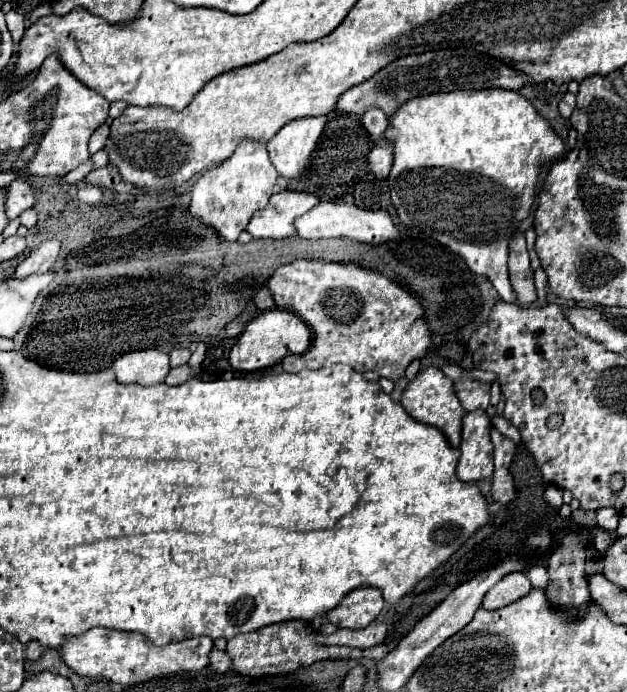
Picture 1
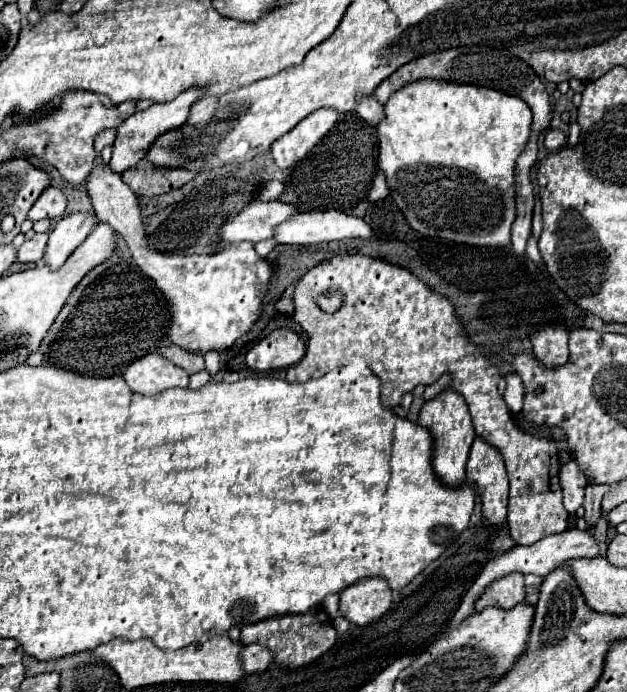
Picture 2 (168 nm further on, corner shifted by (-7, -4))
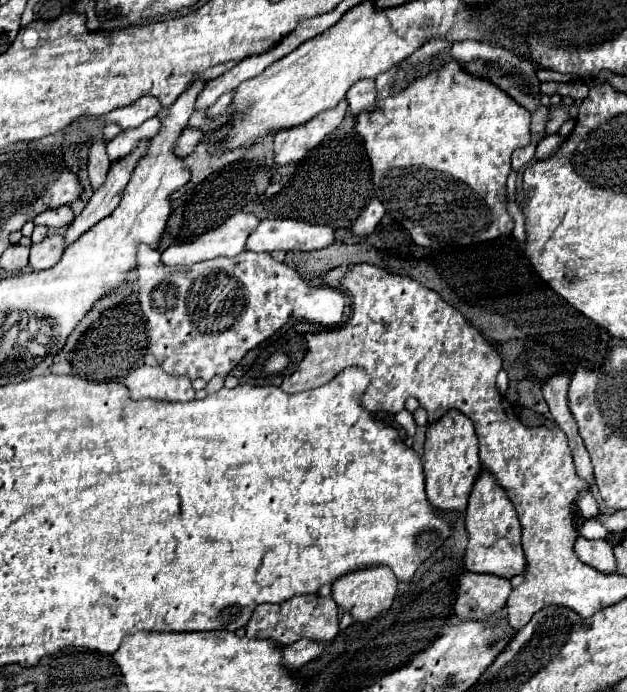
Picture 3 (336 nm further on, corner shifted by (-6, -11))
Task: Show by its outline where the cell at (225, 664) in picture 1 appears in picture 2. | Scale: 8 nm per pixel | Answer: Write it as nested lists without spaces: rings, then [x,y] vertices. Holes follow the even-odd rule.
[[[246,645],[242,649],[242,659],[244,659],[244,671],[256,673],[264,671],[274,663],[274,653],[262,645]]]

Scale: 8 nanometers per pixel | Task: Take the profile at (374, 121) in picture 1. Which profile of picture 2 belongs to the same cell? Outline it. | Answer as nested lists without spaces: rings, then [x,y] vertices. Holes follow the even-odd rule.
[[[374,95],[358,97],[358,105],[354,107],[354,111],[356,111],[356,115],[360,119],[364,119],[364,121],[368,121],[372,125],[376,125],[384,117],[384,105]]]

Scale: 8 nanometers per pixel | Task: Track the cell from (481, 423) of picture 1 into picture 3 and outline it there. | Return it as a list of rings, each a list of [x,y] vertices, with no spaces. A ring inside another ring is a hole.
[[[481,470],[477,476],[469,506],[467,506],[469,546],[465,552],[465,568],[469,572],[487,572],[503,578],[513,578],[525,570],[525,554],[521,550],[521,526],[507,492],[497,484],[491,472]]]

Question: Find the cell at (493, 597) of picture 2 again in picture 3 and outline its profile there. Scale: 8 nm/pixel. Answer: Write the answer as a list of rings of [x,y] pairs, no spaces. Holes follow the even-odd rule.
[[[465,572],[459,580],[455,614],[459,620],[485,620],[505,610],[511,582],[493,574]]]

